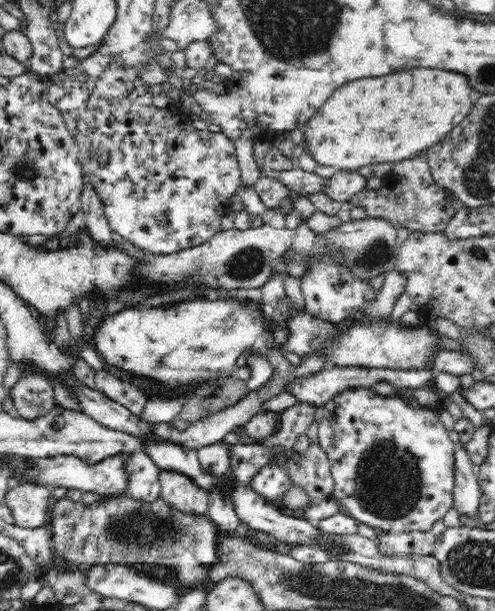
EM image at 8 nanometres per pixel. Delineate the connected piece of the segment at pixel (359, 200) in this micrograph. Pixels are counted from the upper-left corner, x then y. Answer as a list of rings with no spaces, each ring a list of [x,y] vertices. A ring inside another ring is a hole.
[[[425,153],[415,159],[396,162],[392,171],[382,179],[379,189],[362,189],[349,201],[352,206],[365,207],[367,216],[389,220],[396,229],[406,227],[410,232],[444,231],[456,211],[465,207],[448,191],[436,186]]]

